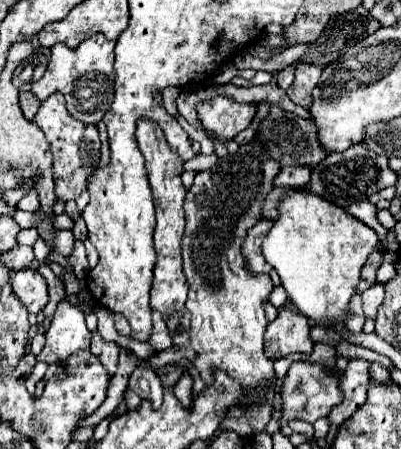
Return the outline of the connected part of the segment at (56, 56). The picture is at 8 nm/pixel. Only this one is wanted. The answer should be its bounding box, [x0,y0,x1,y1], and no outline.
[31,35,115,125]

